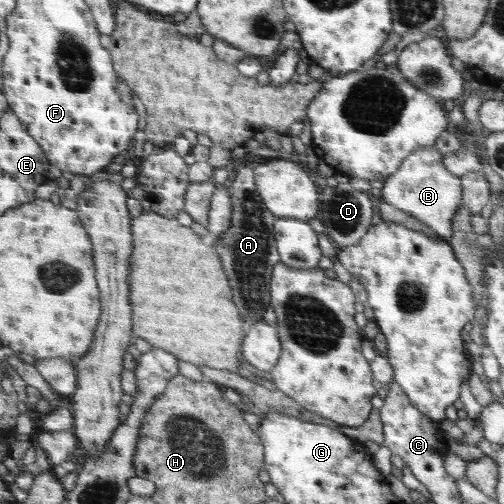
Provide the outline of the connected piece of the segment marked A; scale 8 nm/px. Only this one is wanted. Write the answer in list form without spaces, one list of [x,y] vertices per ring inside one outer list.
[[[242,167],[232,175],[232,198],[234,201],[232,228],[216,242],[226,272],[233,285],[234,300],[241,309],[245,327],[248,329],[259,320],[271,304],[270,283],[275,264],[281,262],[274,238],[274,216],[264,206],[254,183],[252,168]]]

